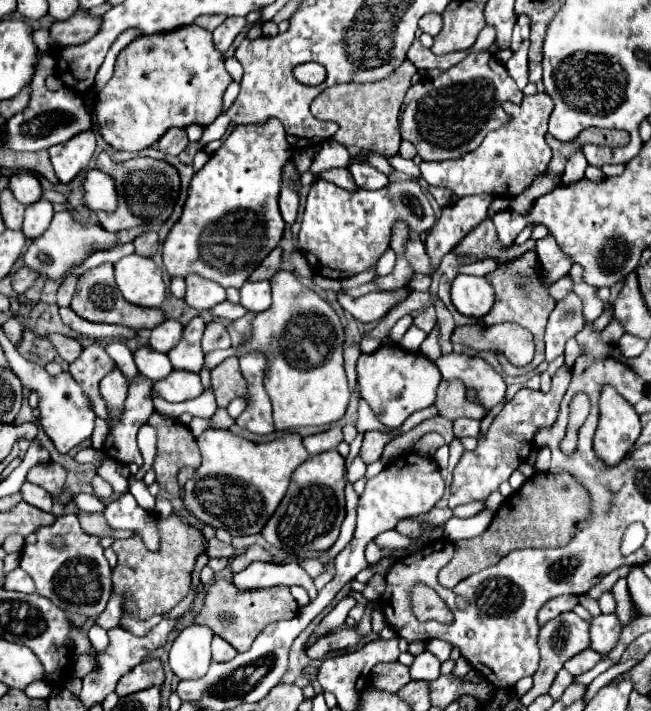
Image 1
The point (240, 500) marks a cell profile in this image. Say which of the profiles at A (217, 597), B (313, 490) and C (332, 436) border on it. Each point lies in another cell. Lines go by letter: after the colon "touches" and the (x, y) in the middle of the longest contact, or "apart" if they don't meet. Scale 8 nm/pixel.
A: apart
B: touches (284, 494)
C: touches (305, 447)

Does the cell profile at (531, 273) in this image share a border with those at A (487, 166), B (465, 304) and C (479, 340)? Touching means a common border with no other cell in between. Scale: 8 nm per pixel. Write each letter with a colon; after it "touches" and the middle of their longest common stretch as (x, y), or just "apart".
A: apart
B: touches (494, 295)
C: touches (521, 326)

